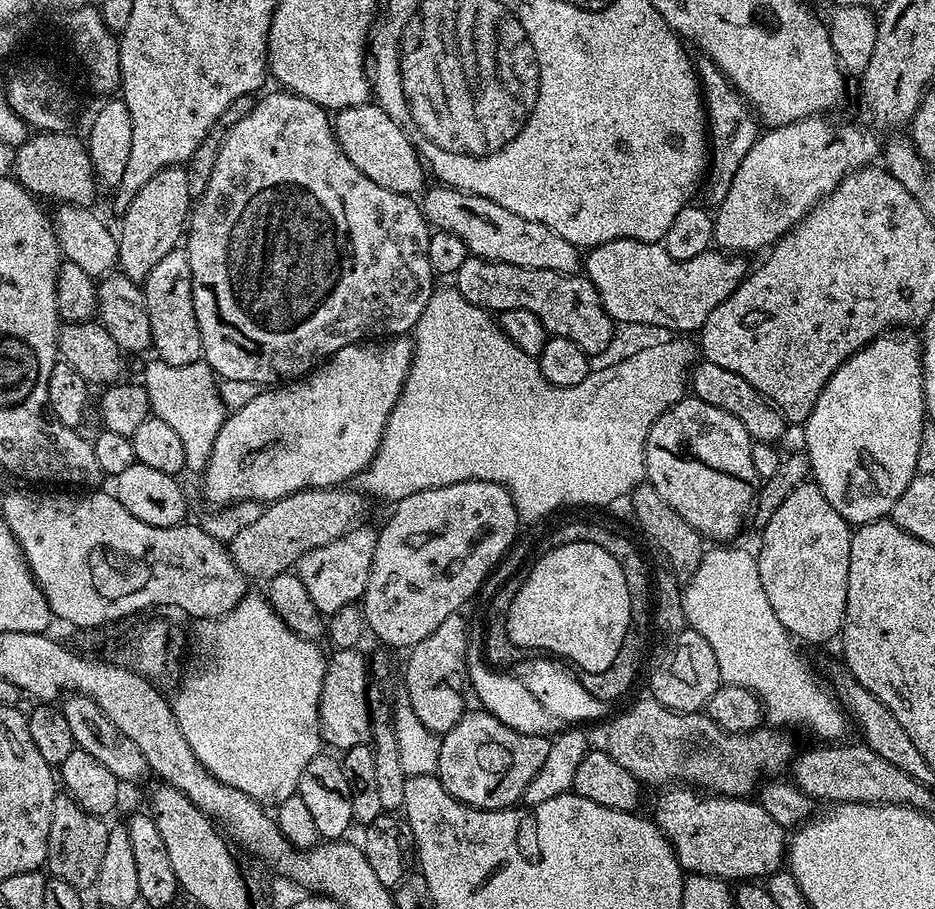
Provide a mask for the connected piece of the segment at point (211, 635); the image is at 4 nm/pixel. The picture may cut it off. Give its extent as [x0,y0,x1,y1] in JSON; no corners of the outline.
[170,590,327,806]

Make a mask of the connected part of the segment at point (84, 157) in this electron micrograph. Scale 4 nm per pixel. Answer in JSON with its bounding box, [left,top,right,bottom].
[11,131,98,206]

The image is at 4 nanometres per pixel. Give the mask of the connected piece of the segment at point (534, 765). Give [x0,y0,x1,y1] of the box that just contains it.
[438,710,549,808]

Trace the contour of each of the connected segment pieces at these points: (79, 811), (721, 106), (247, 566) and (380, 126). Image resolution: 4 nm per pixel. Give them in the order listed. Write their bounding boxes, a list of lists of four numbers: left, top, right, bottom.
[[47,794,109,890],[698,58,758,194],[231,486,365,581],[334,102,426,194]]

